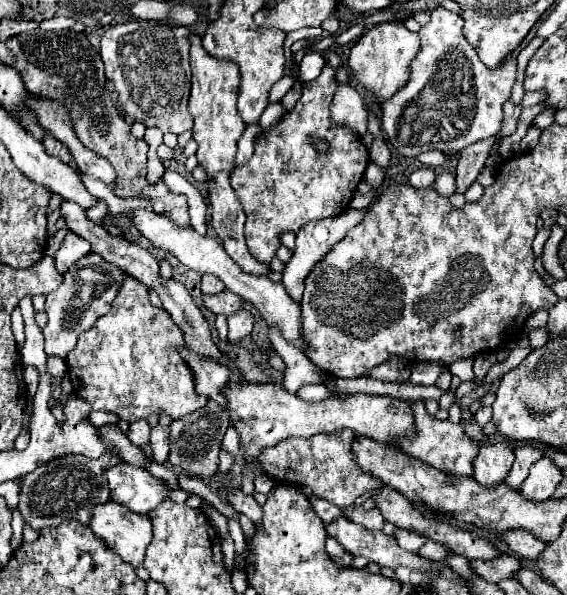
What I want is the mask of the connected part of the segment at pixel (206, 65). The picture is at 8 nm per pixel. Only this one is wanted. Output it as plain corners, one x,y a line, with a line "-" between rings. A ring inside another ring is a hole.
191,33
189,41
191,41
191,71
193,71
189,111
195,119
193,139
199,145
197,149
199,165
205,167
207,177
215,177
221,171
233,171
237,141
245,131
245,123
241,121
239,111
237,111
237,93
241,87
239,69
235,61
211,57
203,49
199,35

